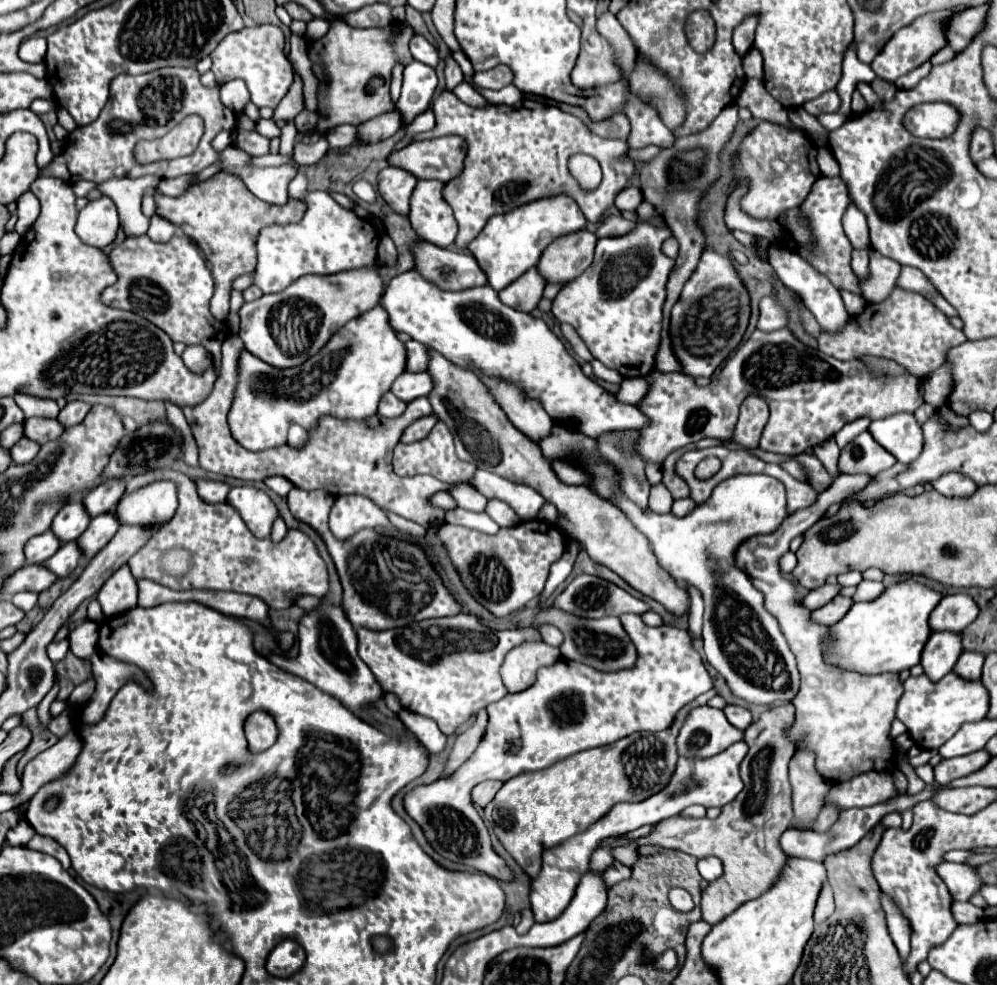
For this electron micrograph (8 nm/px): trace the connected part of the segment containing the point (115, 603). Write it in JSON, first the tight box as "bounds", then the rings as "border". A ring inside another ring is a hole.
{"bounds":[96,565,138,618],"border":[[[122,565],[98,591],[96,595],[106,618],[122,615],[136,607],[138,593],[136,593],[136,579],[130,573],[128,565]]]}

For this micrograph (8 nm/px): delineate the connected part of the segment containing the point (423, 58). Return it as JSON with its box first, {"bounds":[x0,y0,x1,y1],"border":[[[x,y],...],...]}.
{"bounds":[410,35,440,67],"border":[[[414,35],[412,41],[410,41],[410,51],[412,51],[412,57],[428,67],[436,67],[440,57],[438,57],[438,51],[434,45],[430,45],[422,35]]]}

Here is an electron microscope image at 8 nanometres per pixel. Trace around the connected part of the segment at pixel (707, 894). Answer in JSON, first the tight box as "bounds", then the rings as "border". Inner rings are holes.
{"bounds":[614,703,794,925],"border":[[[786,703],[768,709],[766,713],[760,715],[756,723],[752,723],[744,731],[744,741],[750,747],[740,767],[744,789],[738,793],[734,801],[722,807],[722,813],[714,821],[706,817],[684,819],[678,815],[664,819],[658,823],[652,835],[636,839],[636,845],[616,849],[614,859],[632,867],[636,861],[636,847],[644,847],[644,845],[678,849],[694,857],[708,857],[708,855],[718,857],[724,865],[724,873],[702,891],[702,901],[700,901],[702,921],[710,925],[720,923],[742,903],[756,899],[764,891],[768,891],[788,857],[786,853],[782,853],[782,849],[778,849],[778,839],[794,819],[792,787],[788,781],[788,761],[794,755],[794,745],[786,737],[786,729],[790,727],[790,721],[794,721],[794,705]],[[776,781],[780,783],[778,791],[774,789]]]}

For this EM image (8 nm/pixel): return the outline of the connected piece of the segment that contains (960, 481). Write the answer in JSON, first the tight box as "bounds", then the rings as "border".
{"bounds":[930,473,976,495],"border":[[[946,473],[938,481],[930,481],[930,485],[942,495],[972,495],[976,491],[974,481],[964,477],[964,473]]]}

